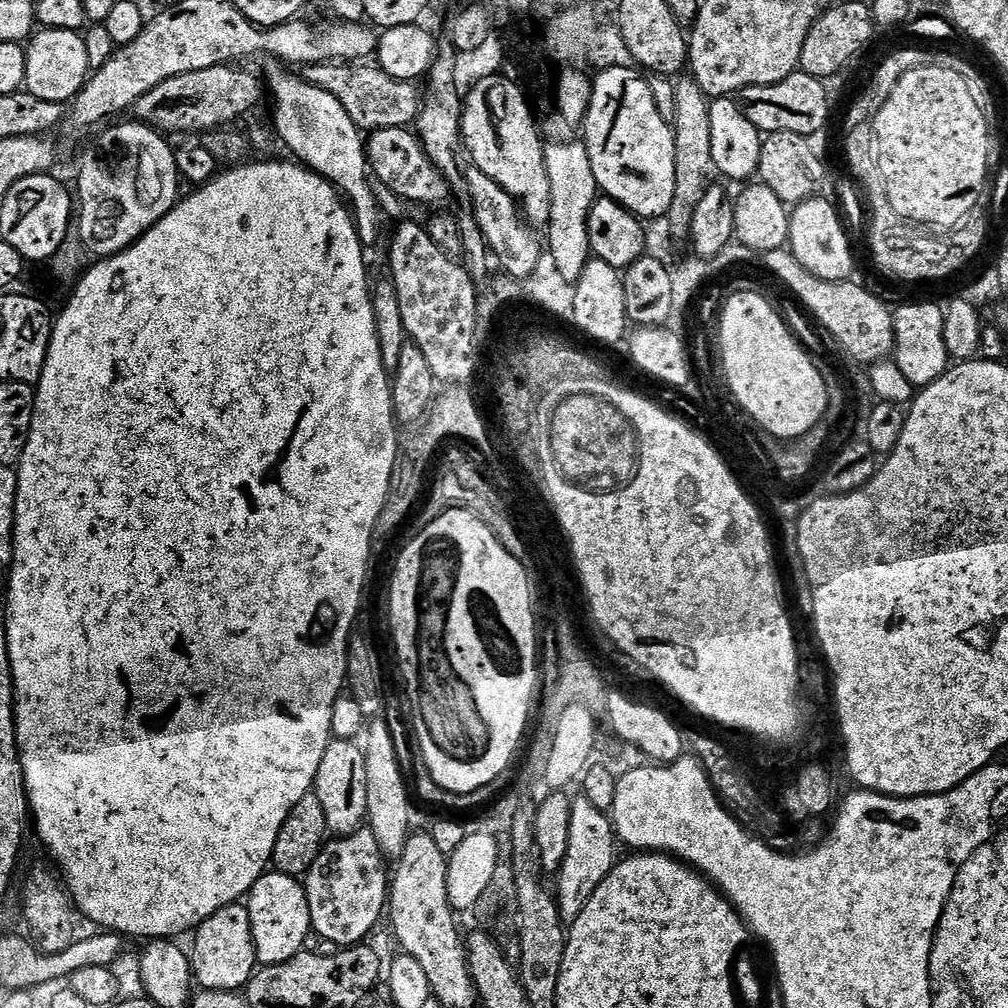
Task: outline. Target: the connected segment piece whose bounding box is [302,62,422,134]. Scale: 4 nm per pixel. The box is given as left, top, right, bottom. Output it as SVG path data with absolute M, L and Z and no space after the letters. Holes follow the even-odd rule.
M336 62L313 64L305 67L303 79L309 84L316 84L322 90L334 94L342 106L346 106L346 114L350 114L350 122L360 129L361 133L371 134L379 128L408 128L415 125L421 112L422 97L415 83L390 78L380 67L341 66ZM360 68L360 69L356 69Z

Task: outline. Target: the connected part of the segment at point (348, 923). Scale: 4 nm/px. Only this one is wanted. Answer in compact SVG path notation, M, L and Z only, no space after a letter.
M361 826L349 836L336 836L325 843L324 849L314 858L314 866L302 880L304 893L310 906L312 932L320 940L336 942L341 946L365 943L376 928L380 915L385 915L390 904L390 864L381 850L378 840L368 826Z

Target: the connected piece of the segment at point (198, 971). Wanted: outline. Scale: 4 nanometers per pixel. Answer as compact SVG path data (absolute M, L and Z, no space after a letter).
M243 903L222 906L206 922L195 929L196 941L190 947L192 975L201 989L239 993L252 979L258 968L254 934L250 926L250 914Z

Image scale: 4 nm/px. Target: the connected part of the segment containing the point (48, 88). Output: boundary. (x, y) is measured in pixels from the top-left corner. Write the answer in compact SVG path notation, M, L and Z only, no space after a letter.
M53 28L37 31L27 41L26 51L24 88L31 96L67 105L83 92L84 85L90 79L90 69L86 58L86 42L80 32Z

